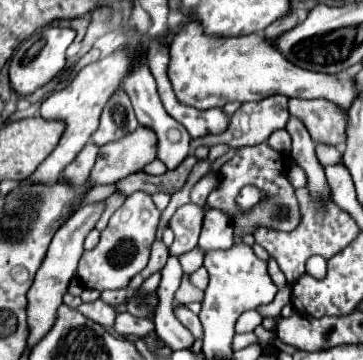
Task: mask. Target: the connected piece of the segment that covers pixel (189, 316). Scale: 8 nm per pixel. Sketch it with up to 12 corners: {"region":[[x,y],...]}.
{"region":[[177,304],[175,316],[195,338],[203,328],[199,316],[185,304]]}

